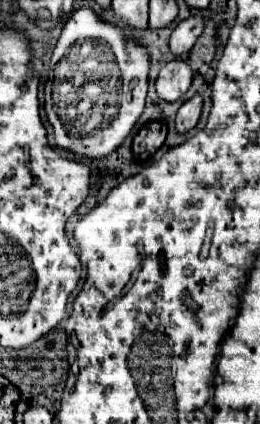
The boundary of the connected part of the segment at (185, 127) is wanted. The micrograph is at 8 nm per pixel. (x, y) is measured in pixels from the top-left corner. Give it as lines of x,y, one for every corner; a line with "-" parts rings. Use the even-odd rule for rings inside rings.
194,95
192,99
188,99
176,115
176,131
178,133
186,133
190,129
196,127
198,119
200,119
200,111
202,111
202,97

